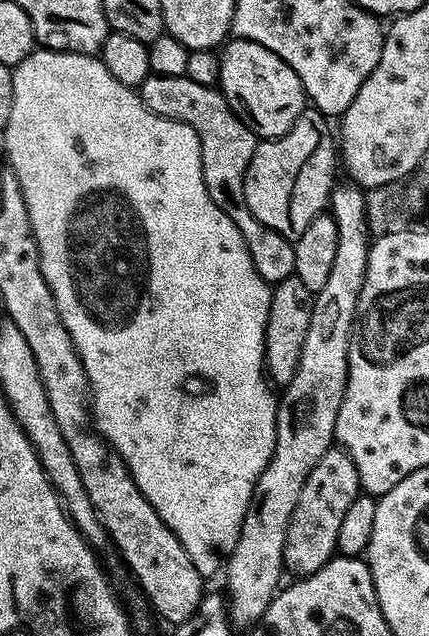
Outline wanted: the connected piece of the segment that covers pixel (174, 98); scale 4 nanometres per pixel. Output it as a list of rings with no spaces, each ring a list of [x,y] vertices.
[[[150,73],[139,88],[143,104],[151,112],[164,118],[174,118],[177,122],[195,128],[195,136],[199,136],[201,145],[201,163],[203,164],[203,180],[207,184],[207,192],[215,204],[239,228],[243,240],[247,244],[247,252],[251,252],[251,260],[255,264],[255,272],[263,276],[263,280],[276,284],[294,277],[295,245],[290,239],[279,236],[271,228],[259,224],[255,216],[251,216],[251,208],[247,208],[247,196],[243,192],[247,164],[251,164],[251,156],[258,144],[258,137],[249,129],[249,125],[229,107],[229,102],[220,89],[203,84],[195,84],[190,78],[172,78]]]

